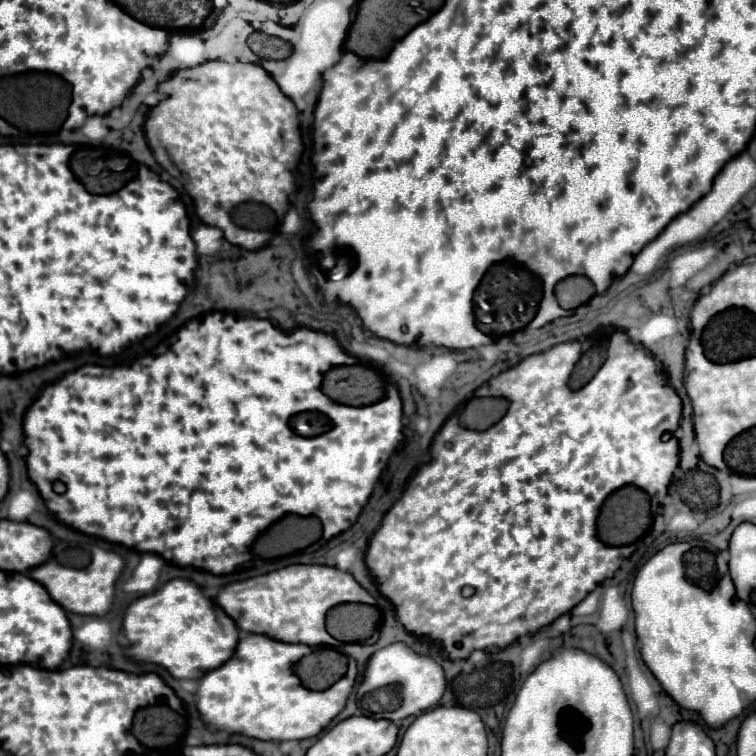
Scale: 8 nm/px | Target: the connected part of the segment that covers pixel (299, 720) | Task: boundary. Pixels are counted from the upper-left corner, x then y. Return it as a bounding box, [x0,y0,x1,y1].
[198,633,356,741]

